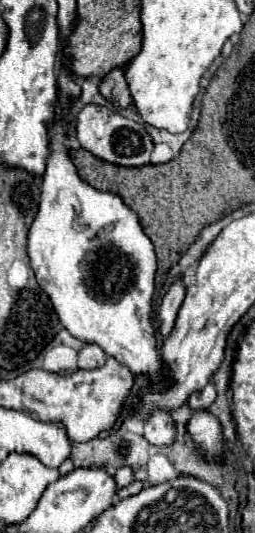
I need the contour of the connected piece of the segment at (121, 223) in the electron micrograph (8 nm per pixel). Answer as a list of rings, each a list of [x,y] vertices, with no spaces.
[[[59,118],[51,128],[51,156],[41,182],[39,212],[29,228],[27,254],[31,268],[39,280],[39,286],[51,298],[59,322],[75,338],[101,346],[107,356],[119,360],[119,364],[127,366],[133,374],[145,374],[159,390],[167,390],[171,382],[167,378],[157,380],[157,374],[163,372],[163,358],[157,350],[155,330],[149,320],[157,270],[153,244],[143,234],[137,214],[127,208],[119,196],[111,192],[99,192],[77,176],[77,170],[67,154],[69,150],[63,144],[65,138],[65,122]]]

